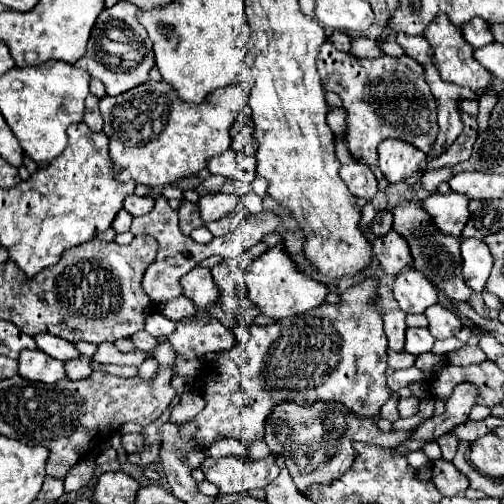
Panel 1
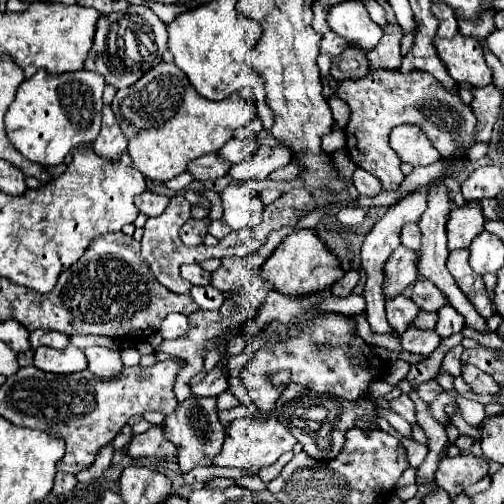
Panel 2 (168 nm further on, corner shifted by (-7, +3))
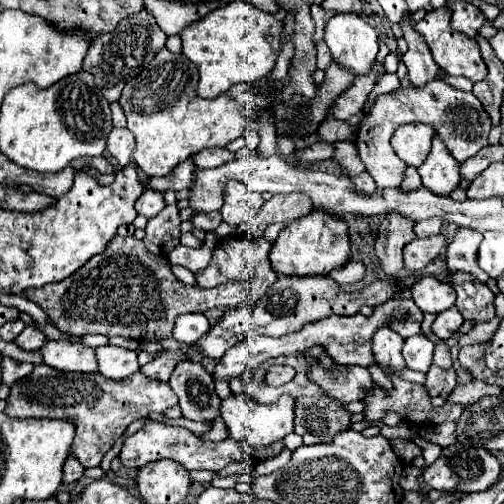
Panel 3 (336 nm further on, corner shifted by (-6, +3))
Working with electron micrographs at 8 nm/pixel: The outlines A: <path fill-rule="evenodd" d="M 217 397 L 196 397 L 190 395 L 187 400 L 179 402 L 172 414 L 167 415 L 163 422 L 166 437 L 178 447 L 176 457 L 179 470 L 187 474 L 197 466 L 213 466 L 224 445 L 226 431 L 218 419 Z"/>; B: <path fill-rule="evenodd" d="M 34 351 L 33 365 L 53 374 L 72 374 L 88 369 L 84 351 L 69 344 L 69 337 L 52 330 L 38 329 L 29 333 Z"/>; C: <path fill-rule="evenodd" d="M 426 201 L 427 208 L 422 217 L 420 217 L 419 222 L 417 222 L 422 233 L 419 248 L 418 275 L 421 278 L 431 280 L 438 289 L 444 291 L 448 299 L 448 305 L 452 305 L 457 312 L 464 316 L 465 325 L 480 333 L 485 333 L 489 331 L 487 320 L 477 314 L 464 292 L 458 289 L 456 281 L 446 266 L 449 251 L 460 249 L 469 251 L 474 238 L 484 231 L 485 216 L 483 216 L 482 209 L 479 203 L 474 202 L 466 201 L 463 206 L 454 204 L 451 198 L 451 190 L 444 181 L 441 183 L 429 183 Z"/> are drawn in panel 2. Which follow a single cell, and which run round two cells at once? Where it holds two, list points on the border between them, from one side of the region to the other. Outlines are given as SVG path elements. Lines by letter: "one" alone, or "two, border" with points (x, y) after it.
A: one
B: two, border (69, 344), (60, 349), (40, 345), (34, 351)
C: two, border (457, 206), (448, 215), (445, 225), (446, 247), (448, 251)

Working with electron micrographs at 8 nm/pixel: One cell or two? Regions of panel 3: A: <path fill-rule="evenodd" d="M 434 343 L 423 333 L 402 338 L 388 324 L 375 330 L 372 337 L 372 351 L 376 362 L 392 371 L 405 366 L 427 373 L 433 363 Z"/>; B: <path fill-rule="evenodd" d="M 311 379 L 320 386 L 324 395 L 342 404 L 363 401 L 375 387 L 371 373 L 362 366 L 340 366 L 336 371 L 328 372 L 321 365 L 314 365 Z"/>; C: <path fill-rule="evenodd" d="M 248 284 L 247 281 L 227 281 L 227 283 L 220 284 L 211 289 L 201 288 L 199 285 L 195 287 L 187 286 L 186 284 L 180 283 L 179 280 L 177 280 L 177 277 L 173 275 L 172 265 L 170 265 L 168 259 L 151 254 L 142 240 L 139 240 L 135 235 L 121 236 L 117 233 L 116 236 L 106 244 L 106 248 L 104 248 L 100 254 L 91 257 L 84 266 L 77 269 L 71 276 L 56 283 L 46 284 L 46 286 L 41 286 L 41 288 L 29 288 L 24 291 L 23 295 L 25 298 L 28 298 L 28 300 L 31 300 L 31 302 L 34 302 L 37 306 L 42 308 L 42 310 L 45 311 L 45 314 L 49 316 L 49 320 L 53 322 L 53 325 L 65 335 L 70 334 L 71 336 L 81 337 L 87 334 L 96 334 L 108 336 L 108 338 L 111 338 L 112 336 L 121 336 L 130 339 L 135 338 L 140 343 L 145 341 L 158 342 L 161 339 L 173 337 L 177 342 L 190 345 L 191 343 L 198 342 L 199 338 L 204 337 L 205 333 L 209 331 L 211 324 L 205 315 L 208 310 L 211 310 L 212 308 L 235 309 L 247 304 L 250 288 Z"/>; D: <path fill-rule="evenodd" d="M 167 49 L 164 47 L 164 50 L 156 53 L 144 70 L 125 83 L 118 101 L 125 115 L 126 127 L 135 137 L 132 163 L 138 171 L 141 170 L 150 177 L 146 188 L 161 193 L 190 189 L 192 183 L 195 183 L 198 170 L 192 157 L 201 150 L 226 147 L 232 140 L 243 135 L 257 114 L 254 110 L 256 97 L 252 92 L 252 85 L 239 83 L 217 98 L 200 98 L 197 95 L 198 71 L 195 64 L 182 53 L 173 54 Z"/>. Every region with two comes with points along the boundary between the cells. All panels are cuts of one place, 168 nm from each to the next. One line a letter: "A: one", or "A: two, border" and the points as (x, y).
A: two, border (404, 339), (401, 346), (401, 355), (406, 365)
B: one
C: two, border (204, 314), (202, 312), (182, 313), (174, 321), (171, 331), (172, 336)
D: two, border (191, 158), (189, 157), (181, 161), (165, 175), (150, 177)

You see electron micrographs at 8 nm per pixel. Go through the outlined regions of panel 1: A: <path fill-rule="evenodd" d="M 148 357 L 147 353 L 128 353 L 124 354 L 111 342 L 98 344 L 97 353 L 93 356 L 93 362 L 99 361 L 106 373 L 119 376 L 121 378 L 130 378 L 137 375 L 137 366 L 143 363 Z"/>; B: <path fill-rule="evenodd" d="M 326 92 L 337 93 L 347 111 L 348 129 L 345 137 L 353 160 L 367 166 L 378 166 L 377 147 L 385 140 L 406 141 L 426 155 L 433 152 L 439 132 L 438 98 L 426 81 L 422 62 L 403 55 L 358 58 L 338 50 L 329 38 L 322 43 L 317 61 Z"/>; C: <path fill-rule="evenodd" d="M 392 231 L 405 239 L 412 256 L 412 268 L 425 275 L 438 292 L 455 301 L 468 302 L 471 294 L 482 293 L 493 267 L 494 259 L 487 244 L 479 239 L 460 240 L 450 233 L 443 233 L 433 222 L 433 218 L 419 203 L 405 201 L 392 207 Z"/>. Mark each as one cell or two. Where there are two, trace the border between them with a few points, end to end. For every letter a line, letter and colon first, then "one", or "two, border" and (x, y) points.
A: two, border (102, 366), (105, 363), (136, 366)
B: one
C: two, border (460, 240), (461, 279), (474, 291)

